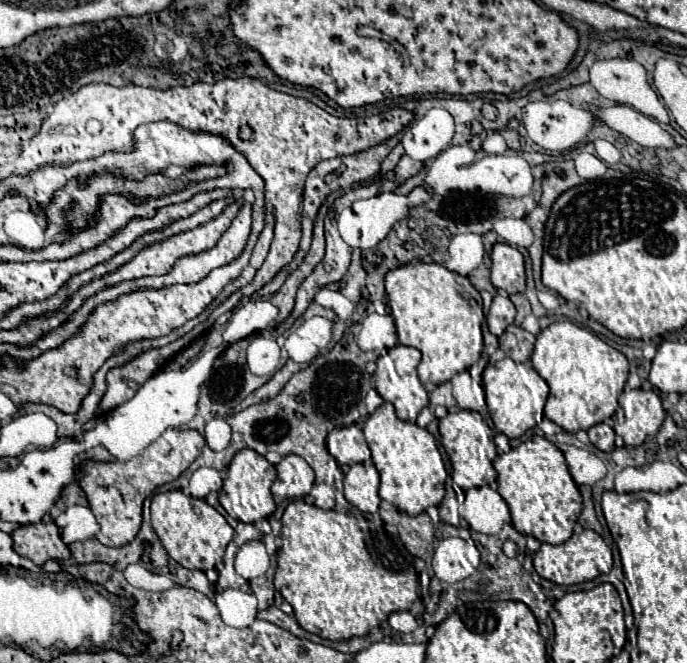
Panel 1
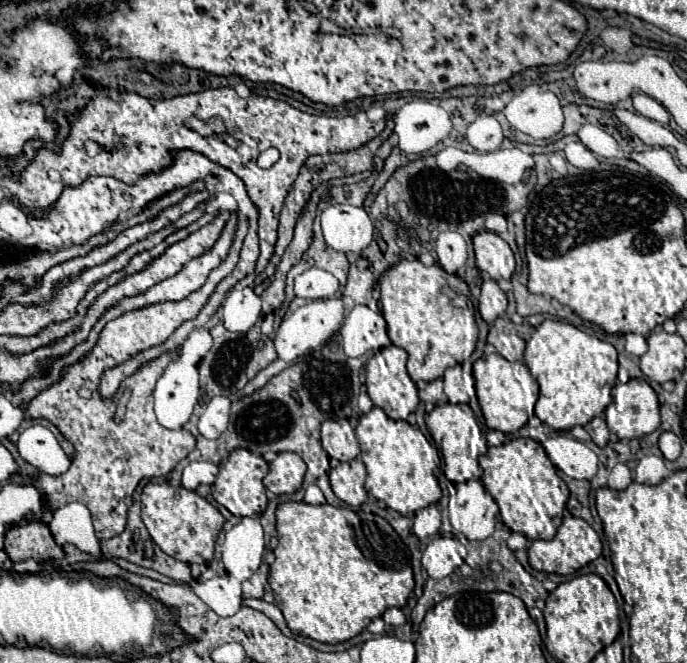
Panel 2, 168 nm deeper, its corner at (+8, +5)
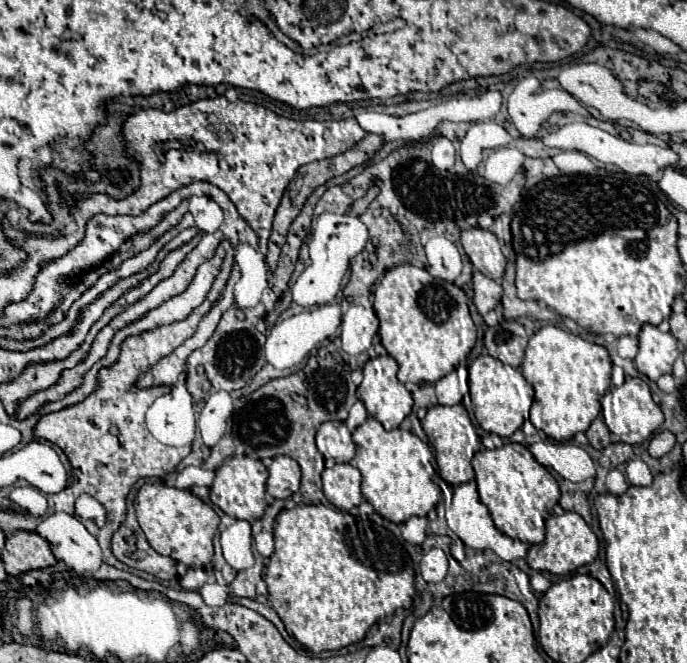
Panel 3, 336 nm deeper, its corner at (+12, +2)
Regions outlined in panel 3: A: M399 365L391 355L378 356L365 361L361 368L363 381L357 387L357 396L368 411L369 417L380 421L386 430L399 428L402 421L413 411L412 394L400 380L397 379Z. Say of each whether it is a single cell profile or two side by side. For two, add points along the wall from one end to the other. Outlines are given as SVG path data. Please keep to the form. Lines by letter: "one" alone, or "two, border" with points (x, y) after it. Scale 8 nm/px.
A: one

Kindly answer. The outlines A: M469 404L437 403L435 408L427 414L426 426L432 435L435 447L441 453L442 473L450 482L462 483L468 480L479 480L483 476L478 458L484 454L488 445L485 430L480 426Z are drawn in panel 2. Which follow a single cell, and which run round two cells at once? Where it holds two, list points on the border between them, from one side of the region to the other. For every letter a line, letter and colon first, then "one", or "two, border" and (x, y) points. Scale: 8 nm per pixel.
A: one

